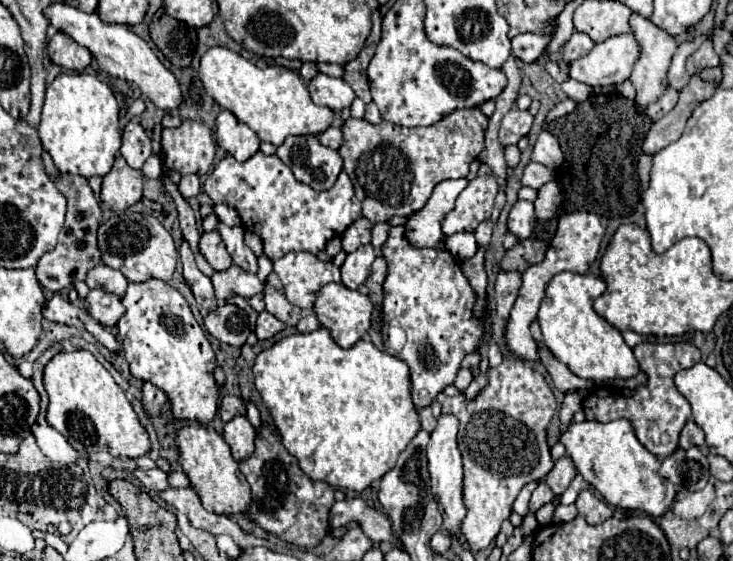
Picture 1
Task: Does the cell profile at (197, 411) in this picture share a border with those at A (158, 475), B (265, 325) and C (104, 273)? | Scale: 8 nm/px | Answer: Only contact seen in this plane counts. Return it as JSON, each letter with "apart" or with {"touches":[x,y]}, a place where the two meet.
{"A":"apart","B":"apart","C":{"touches":[125,291]}}

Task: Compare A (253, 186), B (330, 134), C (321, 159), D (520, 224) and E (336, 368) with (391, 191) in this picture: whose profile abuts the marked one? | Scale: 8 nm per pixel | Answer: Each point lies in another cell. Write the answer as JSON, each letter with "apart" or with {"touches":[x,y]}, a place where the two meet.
{"A":{"touches":[354,191]},"B":{"touches":[341,138]},"C":{"touches":[341,159]},"D":"apart","E":"apart"}

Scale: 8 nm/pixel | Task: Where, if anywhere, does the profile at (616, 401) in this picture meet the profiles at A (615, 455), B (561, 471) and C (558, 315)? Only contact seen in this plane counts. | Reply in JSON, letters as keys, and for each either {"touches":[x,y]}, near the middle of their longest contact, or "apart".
{"A":{"touches":[632,431]},"B":"apart","C":{"touches":[636,359]}}

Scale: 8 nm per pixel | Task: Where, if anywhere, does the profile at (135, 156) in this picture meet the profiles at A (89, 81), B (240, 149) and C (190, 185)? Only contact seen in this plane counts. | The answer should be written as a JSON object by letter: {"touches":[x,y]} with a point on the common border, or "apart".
{"A":{"touches":[121,143]},"B":"apart","C":"apart"}

